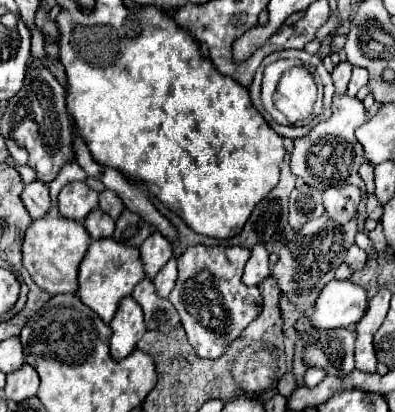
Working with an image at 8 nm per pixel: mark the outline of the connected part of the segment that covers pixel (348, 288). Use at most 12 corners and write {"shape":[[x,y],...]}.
{"shape":[[350,280],[320,292],[310,320],[348,328],[366,314],[368,292]]}

